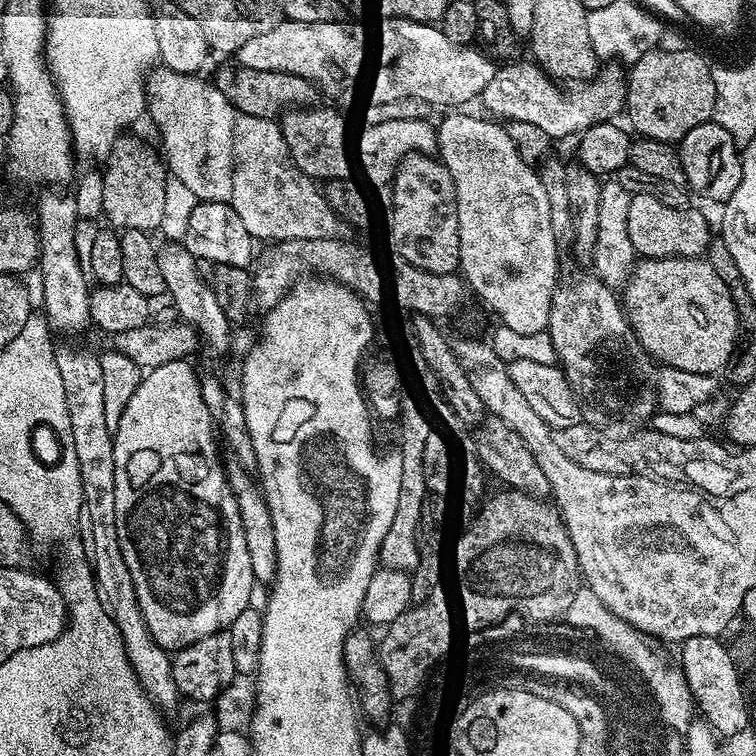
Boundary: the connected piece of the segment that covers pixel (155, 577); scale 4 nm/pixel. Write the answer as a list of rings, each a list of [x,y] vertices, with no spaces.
[[[177,362],[174,364],[163,364],[157,368],[149,368],[143,373],[143,380],[134,390],[133,396],[129,400],[129,404],[126,405],[124,413],[122,414],[120,421],[114,427],[114,439],[113,439],[113,460],[114,460],[114,514],[116,515],[116,528],[117,528],[117,540],[118,546],[121,548],[121,556],[125,559],[126,570],[130,572],[130,578],[133,579],[134,594],[136,595],[136,602],[141,610],[141,617],[145,620],[145,624],[148,627],[149,634],[153,636],[154,642],[158,646],[167,650],[175,650],[177,648],[184,648],[190,642],[198,642],[202,638],[206,638],[210,634],[227,629],[228,625],[234,622],[234,618],[238,618],[238,614],[242,614],[244,608],[249,607],[250,601],[248,600],[252,596],[252,587],[254,587],[254,581],[252,578],[252,567],[250,566],[250,550],[246,550],[246,538],[244,537],[244,531],[242,530],[242,522],[240,521],[240,515],[238,514],[238,506],[234,502],[232,497],[232,491],[228,488],[228,478],[225,469],[222,464],[216,461],[216,444],[212,441],[212,432],[214,436],[214,421],[211,416],[208,415],[208,407],[202,402],[202,394],[200,393],[200,376],[198,372],[188,365],[188,362]]]

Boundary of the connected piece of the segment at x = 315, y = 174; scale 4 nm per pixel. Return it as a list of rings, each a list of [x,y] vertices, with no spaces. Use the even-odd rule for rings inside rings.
[[[304,106],[299,110],[283,113],[279,126],[288,147],[288,155],[291,156],[296,169],[305,176],[311,176],[313,181],[347,180],[353,175],[351,172],[352,168],[354,172],[354,164],[350,159],[350,140],[344,137],[344,120],[335,107],[316,107]]]

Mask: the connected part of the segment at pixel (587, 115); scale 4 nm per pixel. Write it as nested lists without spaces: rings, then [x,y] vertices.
[[[539,63],[537,64],[520,64],[517,68],[510,69],[508,76],[501,75],[491,89],[490,97],[492,96],[493,110],[498,115],[505,116],[509,122],[530,122],[531,125],[540,126],[542,130],[546,130],[546,134],[553,138],[559,138],[559,136],[568,136],[571,132],[583,134],[593,124],[615,121],[617,119],[616,115],[623,110],[624,106],[626,108],[625,89],[623,92],[616,80],[596,78],[583,86],[573,87],[576,88],[573,92],[563,92],[560,89],[563,87]]]

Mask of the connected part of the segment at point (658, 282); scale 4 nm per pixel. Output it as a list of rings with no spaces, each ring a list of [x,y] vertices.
[[[671,256],[670,258],[641,259],[627,277],[628,285],[622,292],[622,307],[628,313],[638,342],[648,351],[653,361],[661,365],[676,367],[678,370],[690,371],[693,374],[716,376],[732,364],[738,352],[738,341],[741,339],[738,310],[734,298],[722,277],[711,266],[707,258],[698,256]]]

